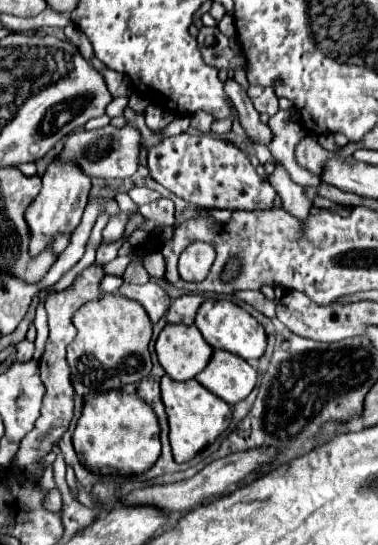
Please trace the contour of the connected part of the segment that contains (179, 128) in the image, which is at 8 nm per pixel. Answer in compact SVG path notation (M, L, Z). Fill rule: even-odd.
M177 115L174 120L163 130L164 137L171 137L186 132L190 127L190 116Z

